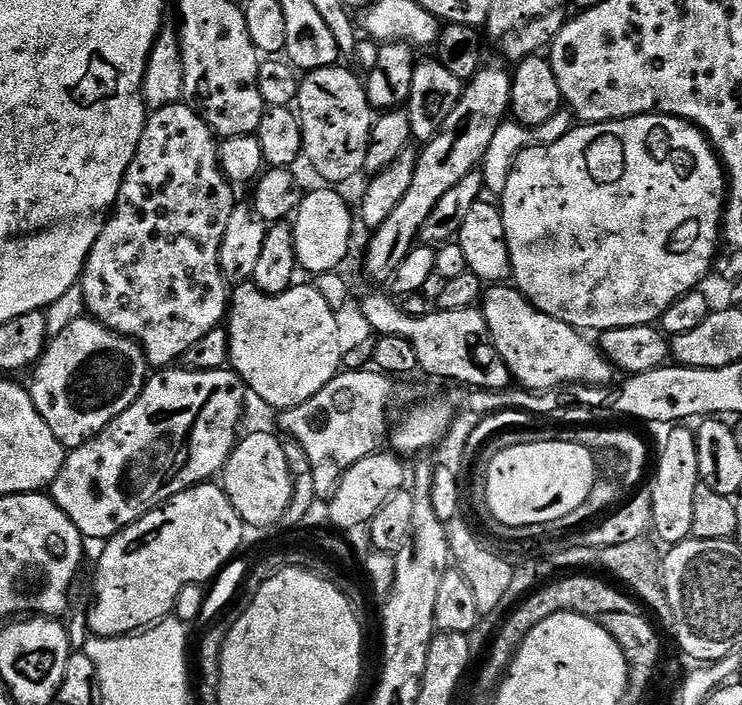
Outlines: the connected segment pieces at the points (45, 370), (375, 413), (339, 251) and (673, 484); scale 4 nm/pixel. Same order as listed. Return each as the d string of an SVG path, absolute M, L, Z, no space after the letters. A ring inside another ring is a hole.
M81 318L70 322L70 326L62 330L62 334L51 337L50 343L45 347L43 356L31 373L32 401L38 414L42 414L46 426L54 430L54 438L58 438L58 442L64 445L65 449L71 450L97 436L110 421L118 418L118 414L126 411L144 389L149 372L148 359L144 357L144 351L136 341L129 336L111 332L94 319Z
M344 370L309 401L279 413L280 424L288 431L287 435L297 440L310 457L317 497L331 498L346 470L377 451L383 440L385 443L390 432L388 411L392 408L392 384L383 372Z
M320 186L313 192L305 191L291 221L296 263L311 274L336 272L348 256L352 244L352 212L348 204L332 186Z
M676 426L660 448L660 461L656 464L656 477L652 480L652 522L651 531L661 545L681 544L692 535L690 514L694 510L694 490L702 483L698 470L698 450L695 431L688 426Z

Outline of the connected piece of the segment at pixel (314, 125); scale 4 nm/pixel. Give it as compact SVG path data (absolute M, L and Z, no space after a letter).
M344 66L307 73L300 80L298 115L304 139L303 155L306 160L308 156L313 170L324 179L321 181L340 186L343 180L352 180L364 172L374 109L361 78L347 72Z

